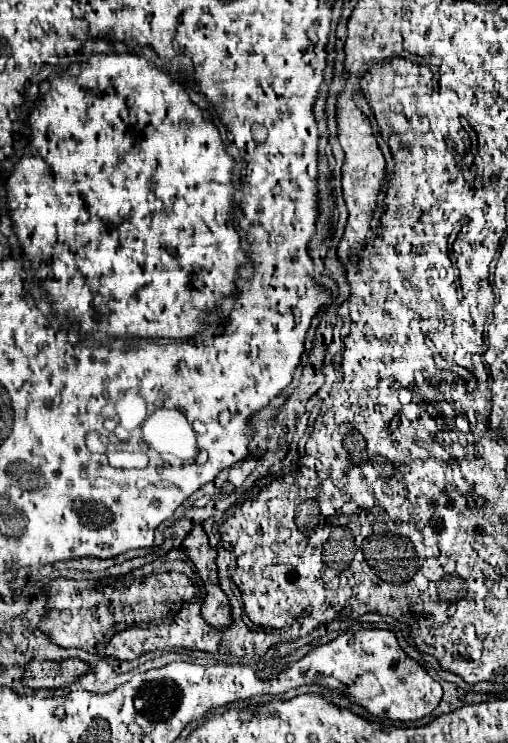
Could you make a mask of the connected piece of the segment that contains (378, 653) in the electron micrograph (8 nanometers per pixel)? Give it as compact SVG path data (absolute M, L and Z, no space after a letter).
M376 628L358 630L358 632L348 632L348 638L340 634L332 642L314 648L306 658L312 660L310 666L314 672L324 672L325 677L334 676L342 684L352 684L364 670L374 672L384 690L380 696L372 700L364 700L362 706L370 714L380 718L402 720L402 722L420 720L428 716L442 700L442 686L416 660L404 654L404 650L396 640L396 634L390 630L376 630Z

